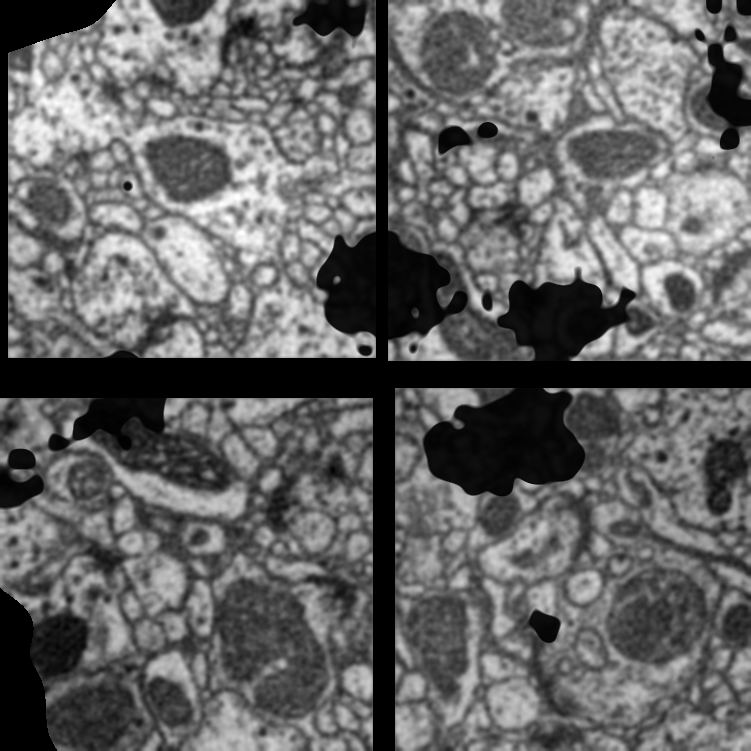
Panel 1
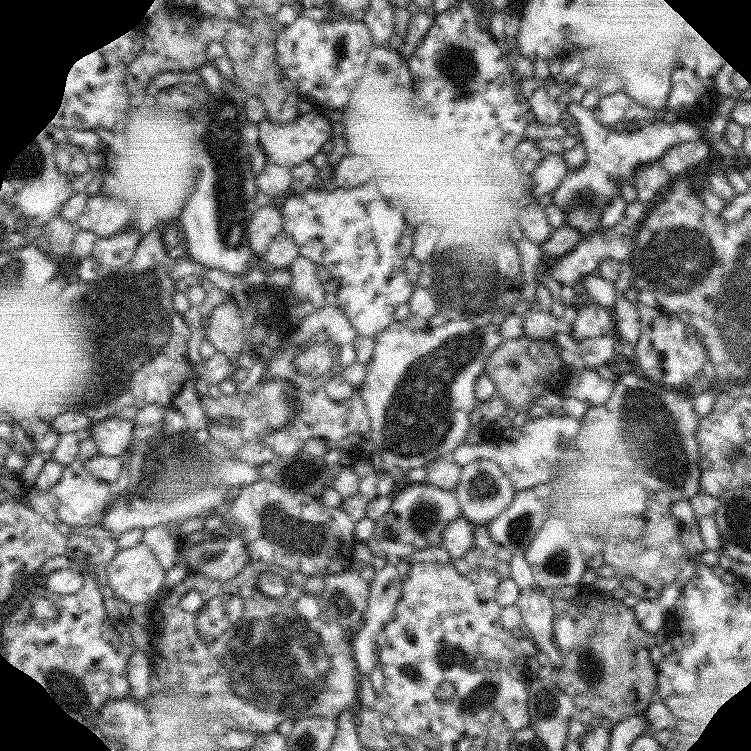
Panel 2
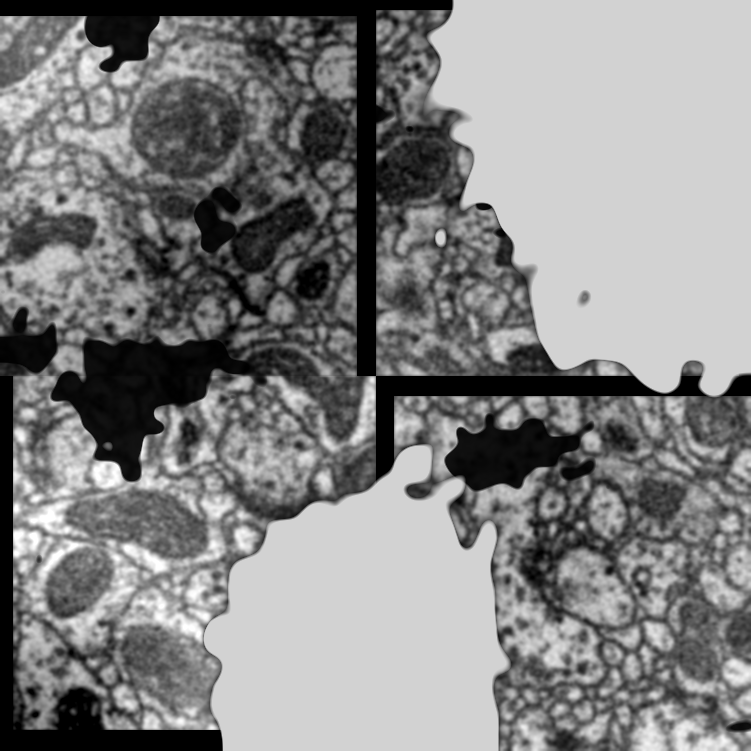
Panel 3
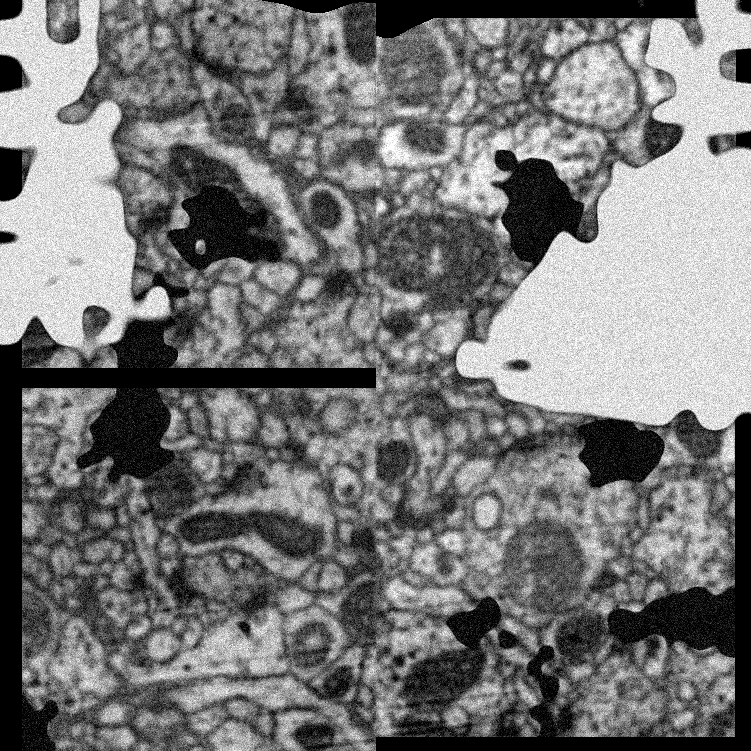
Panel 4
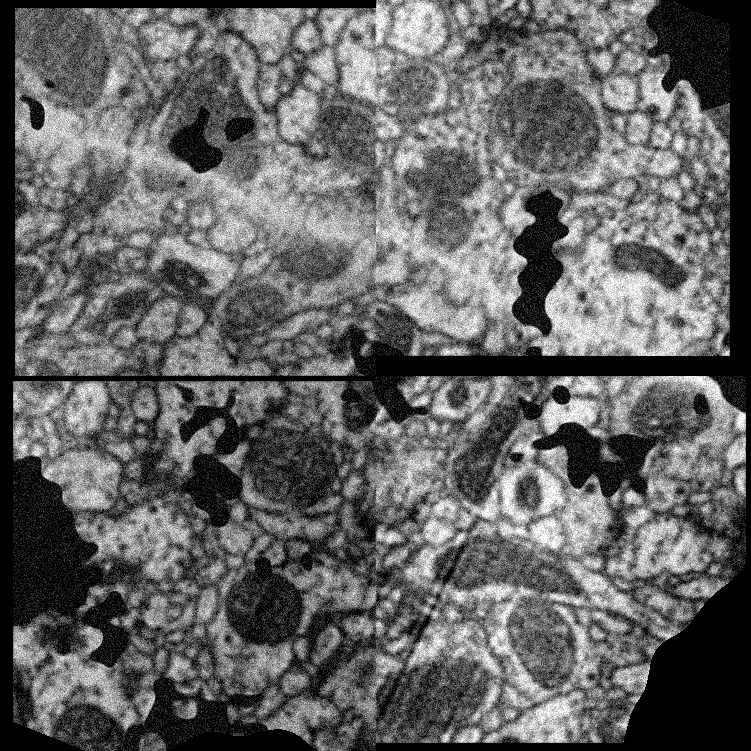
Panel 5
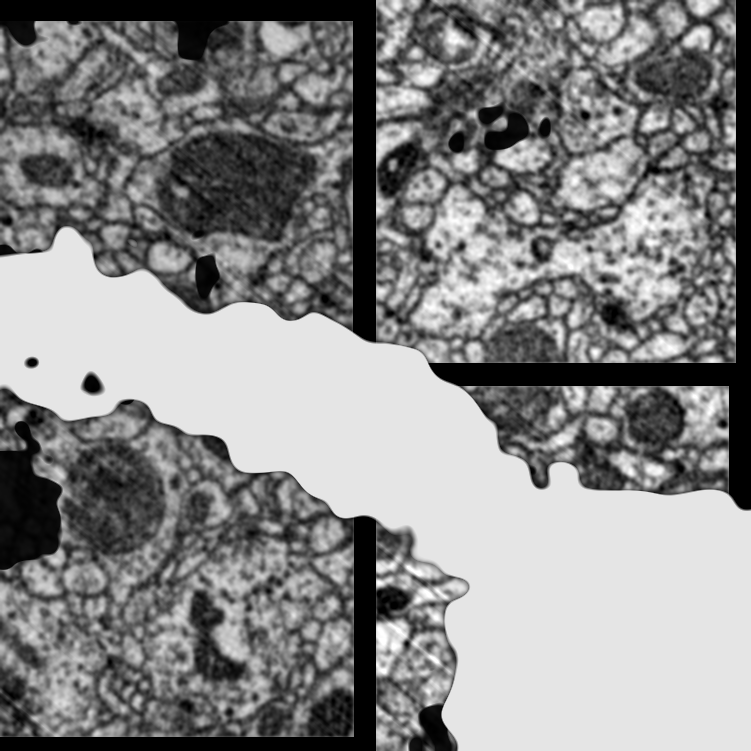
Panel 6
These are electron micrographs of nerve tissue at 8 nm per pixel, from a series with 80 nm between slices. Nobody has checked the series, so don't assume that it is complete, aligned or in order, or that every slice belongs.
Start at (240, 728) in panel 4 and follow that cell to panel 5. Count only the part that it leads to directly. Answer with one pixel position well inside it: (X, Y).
(548, 534)

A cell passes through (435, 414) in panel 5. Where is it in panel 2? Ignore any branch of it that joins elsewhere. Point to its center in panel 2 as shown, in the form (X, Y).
(483, 498)

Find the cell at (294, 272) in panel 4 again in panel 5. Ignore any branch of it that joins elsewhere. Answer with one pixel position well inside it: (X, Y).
(159, 325)

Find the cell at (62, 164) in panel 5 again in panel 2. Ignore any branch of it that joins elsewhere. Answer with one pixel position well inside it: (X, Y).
(107, 213)

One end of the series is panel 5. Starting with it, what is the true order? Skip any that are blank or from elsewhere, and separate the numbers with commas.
5, 3, 6, 2, 1, 4

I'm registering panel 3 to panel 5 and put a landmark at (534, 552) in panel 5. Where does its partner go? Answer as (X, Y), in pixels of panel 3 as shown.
(110, 499)

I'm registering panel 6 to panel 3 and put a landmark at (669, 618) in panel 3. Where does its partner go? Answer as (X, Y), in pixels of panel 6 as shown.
(646, 103)

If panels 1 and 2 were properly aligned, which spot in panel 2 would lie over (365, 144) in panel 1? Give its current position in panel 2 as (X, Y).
(553, 219)

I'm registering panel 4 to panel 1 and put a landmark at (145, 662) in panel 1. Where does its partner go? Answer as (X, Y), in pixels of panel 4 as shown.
(384, 135)

